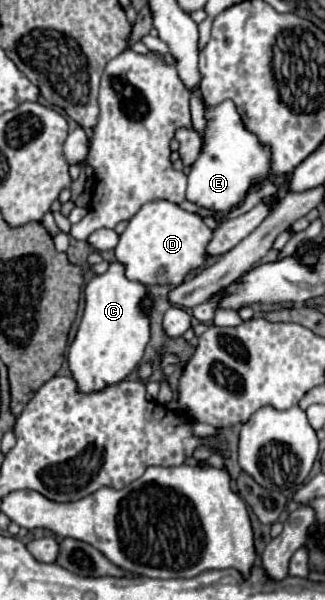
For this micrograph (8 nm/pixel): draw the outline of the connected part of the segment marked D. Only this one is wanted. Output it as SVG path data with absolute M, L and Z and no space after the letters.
M168 200L146 202L130 220L114 248L116 260L122 262L128 280L140 284L180 284L192 268L200 268L206 260L206 244L212 230L198 214L182 210Z

